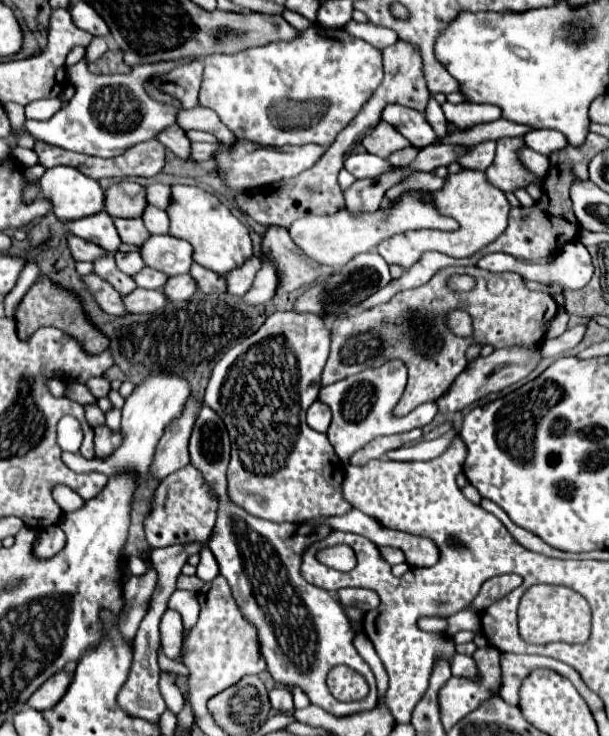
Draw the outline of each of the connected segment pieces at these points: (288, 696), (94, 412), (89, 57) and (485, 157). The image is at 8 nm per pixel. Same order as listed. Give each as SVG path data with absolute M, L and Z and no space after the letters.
M286 687L272 689L272 691L268 693L268 697L270 697L272 709L276 709L276 711L280 711L280 713L286 713L286 715L290 715L290 713L294 711L294 703L292 703L292 693L290 693L290 689L286 689Z
M97 404L84 406L84 411L86 420L92 428L105 424L105 413Z
M94 37L92 39L92 43L90 43L90 47L86 49L86 63L92 63L92 61L96 61L102 53L106 53L106 49L108 49L108 45L106 45L106 39L102 39L102 37Z
M484 141L478 145L466 147L466 151L460 155L458 163L464 169L488 169L494 161L494 151L496 151L496 141Z

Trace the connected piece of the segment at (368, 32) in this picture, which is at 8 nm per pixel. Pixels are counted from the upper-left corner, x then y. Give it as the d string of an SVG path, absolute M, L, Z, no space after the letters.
M350 21L350 23L346 23L344 29L350 35L360 37L360 39L365 40L380 50L393 45L398 39L397 34L393 30L376 26L370 22L354 23L354 21Z

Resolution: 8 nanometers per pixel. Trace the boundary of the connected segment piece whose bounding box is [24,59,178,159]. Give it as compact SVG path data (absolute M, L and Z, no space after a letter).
M82 59L74 67L68 67L66 73L68 81L76 89L70 103L48 121L28 119L24 123L24 133L32 135L36 141L106 159L122 155L126 149L140 141L154 139L158 131L176 123L174 115L178 109L150 99L142 89L142 81L150 79L152 73L156 73L156 63L136 65L130 73L124 75L94 75L88 71Z

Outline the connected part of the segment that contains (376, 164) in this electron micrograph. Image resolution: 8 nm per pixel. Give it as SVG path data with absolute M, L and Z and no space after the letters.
M352 153L344 159L344 167L356 177L356 179L364 179L364 177L378 177L384 171L390 171L392 165L388 165L382 157L376 157L372 153Z

